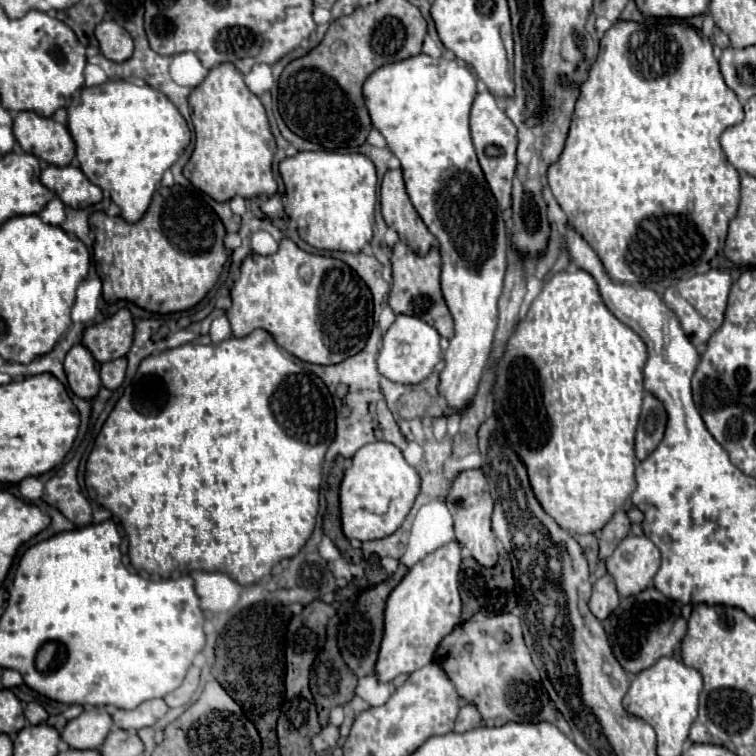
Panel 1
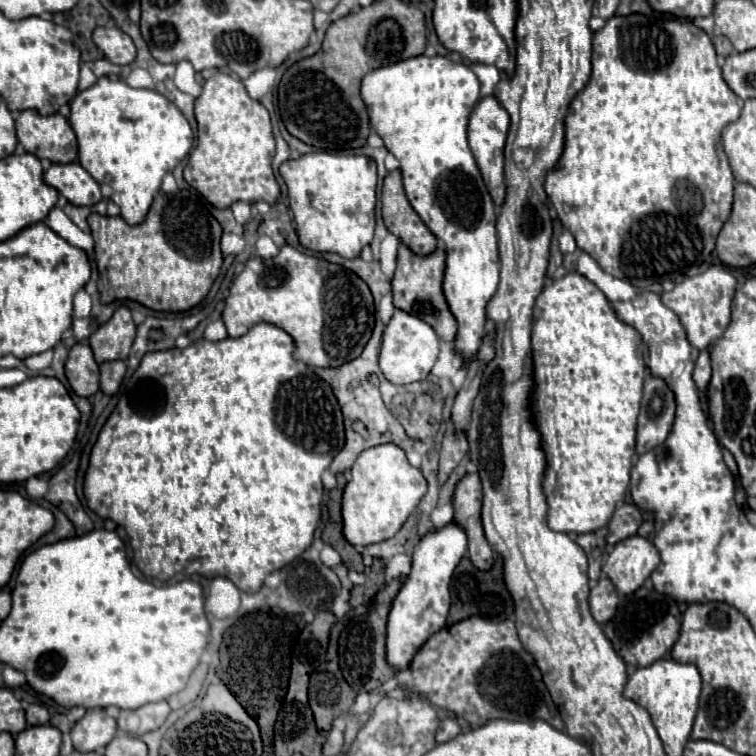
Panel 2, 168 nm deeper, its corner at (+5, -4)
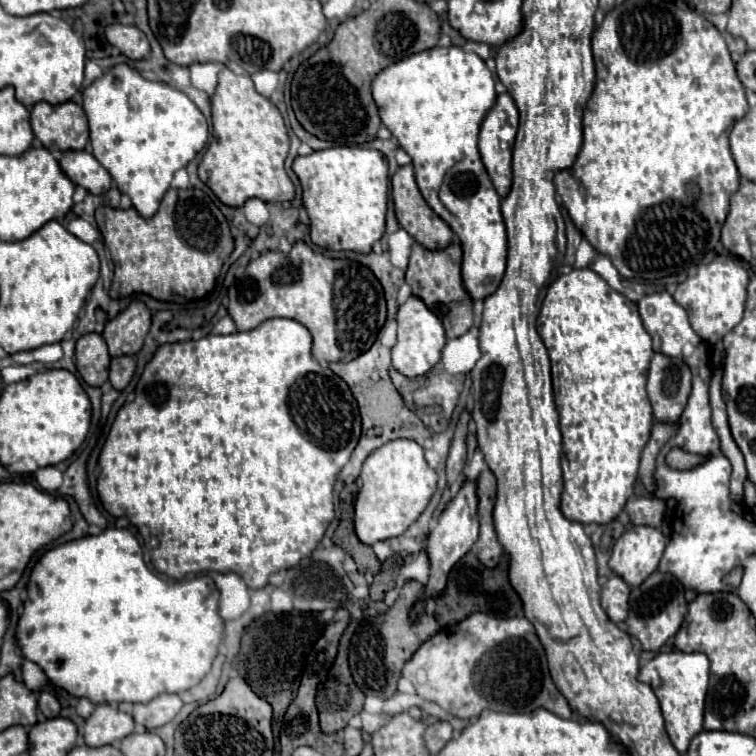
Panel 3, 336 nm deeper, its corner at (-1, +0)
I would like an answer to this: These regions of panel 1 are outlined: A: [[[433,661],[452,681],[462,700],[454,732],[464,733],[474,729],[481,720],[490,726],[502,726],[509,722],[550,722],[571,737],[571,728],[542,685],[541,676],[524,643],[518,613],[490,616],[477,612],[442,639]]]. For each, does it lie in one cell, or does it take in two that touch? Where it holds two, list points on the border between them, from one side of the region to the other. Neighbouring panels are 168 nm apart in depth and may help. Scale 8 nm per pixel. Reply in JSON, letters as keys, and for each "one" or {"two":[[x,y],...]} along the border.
{"A":{"two":[[462,702],[471,702],[482,719]]}}

